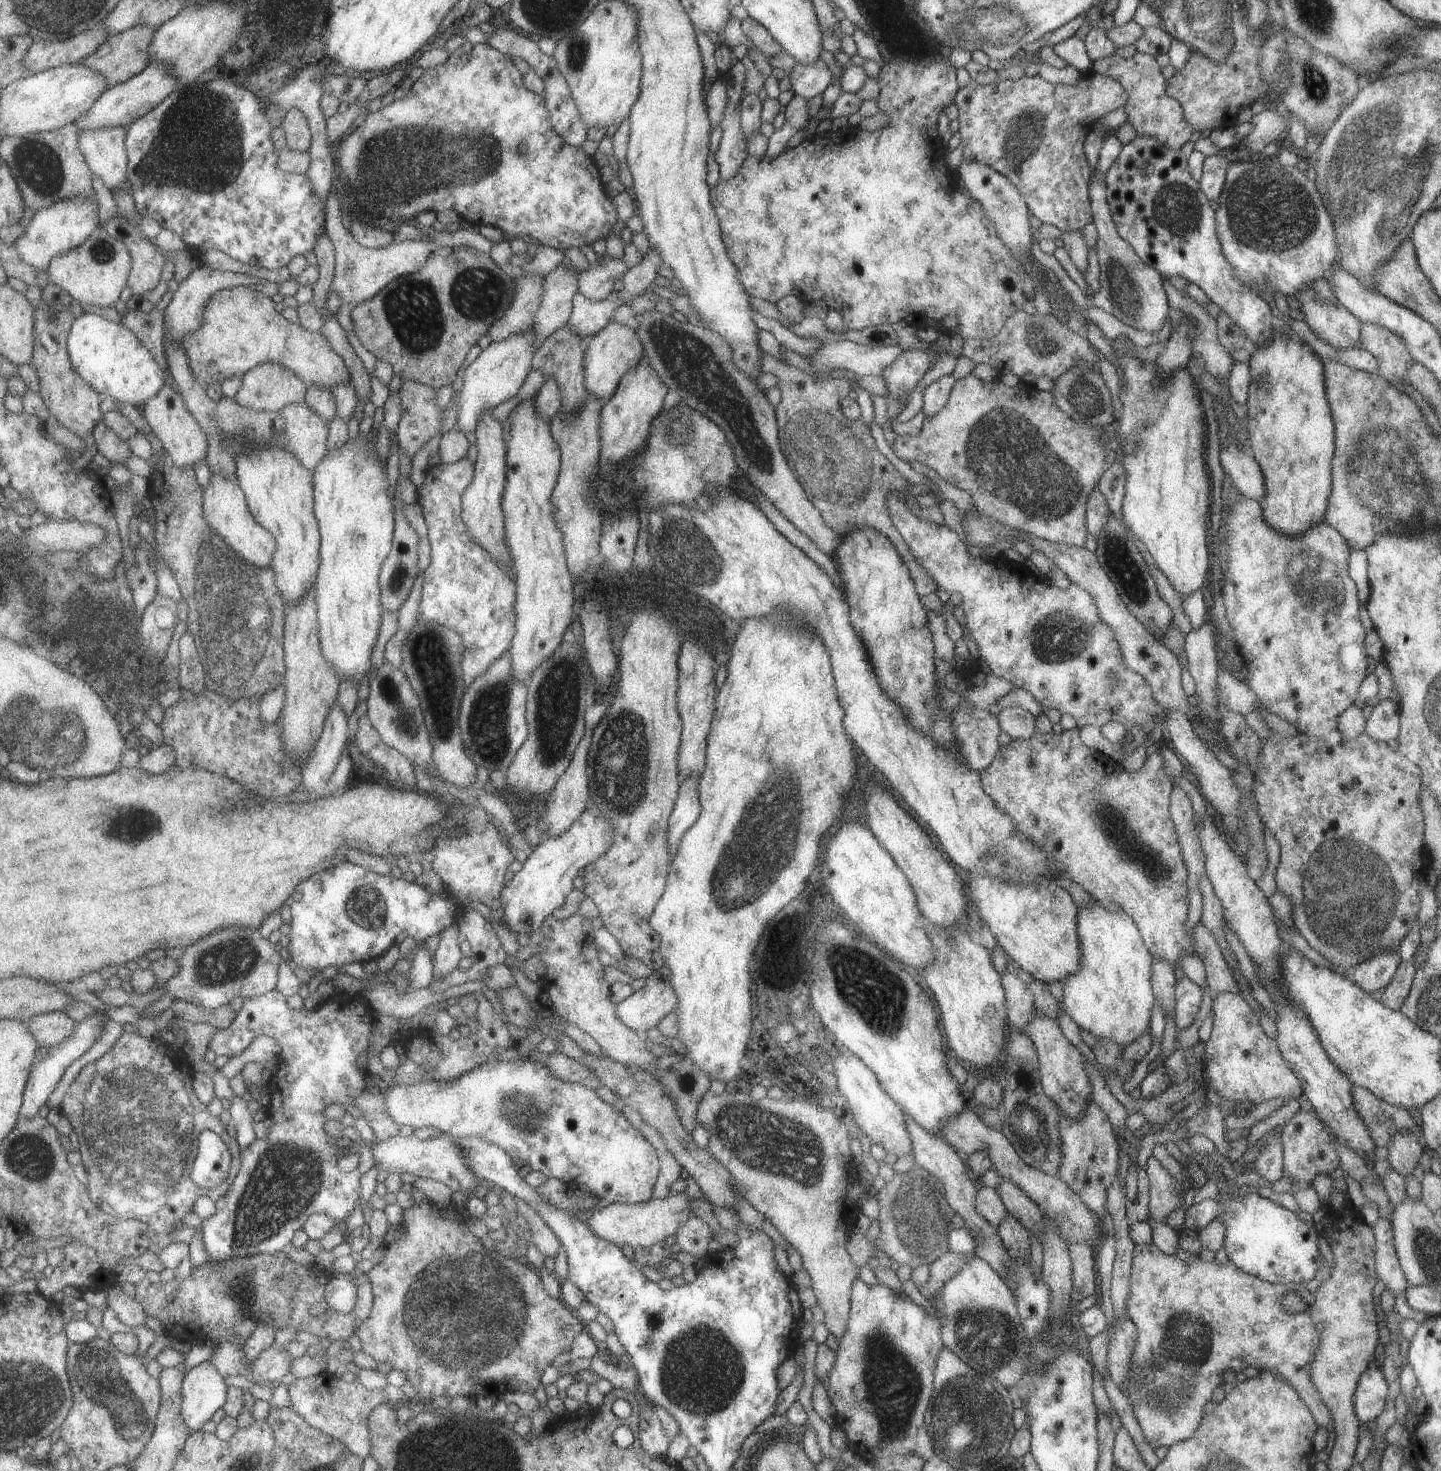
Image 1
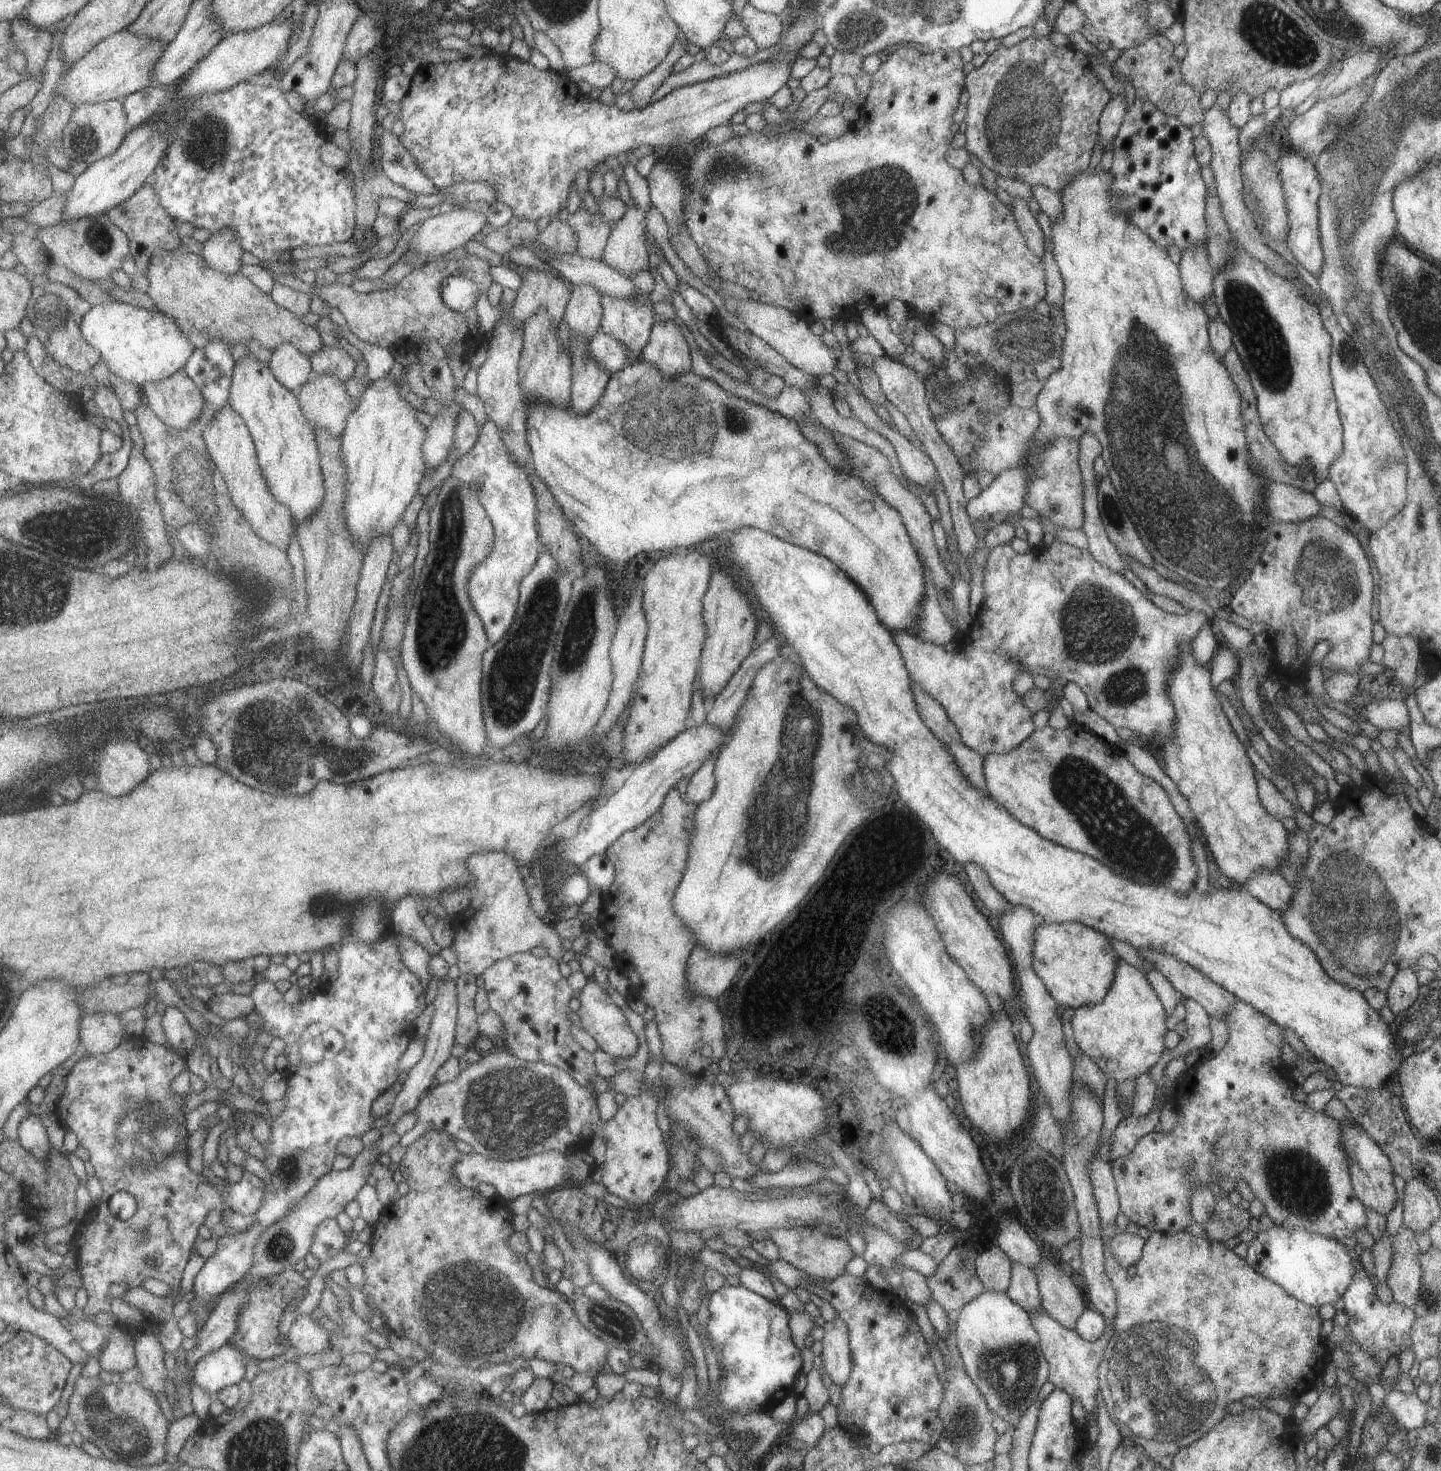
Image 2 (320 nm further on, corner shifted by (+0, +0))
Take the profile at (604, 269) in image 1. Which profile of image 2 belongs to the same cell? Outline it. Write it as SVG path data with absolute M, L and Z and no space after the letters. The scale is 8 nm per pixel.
M627 205L623 216L611 226L602 252L606 265L631 279L637 270L647 270L649 266L644 241L645 214L637 205Z

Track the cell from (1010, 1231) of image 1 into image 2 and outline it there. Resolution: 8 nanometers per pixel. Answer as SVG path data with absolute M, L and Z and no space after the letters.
M1010 1263L1010 1283L1005 1292L1013 1304L1019 1305L1030 1317L1040 1312L1036 1274L1026 1266Z

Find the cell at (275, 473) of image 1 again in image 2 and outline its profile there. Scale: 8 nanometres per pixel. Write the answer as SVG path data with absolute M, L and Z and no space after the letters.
M252 349L237 362L234 381L230 390L230 402L243 416L254 436L258 459L271 492L293 513L295 522L301 524L310 519L325 500L326 480L322 471L321 449L318 436L300 403L299 394L287 388L276 376L270 363L261 362L252 355Z

